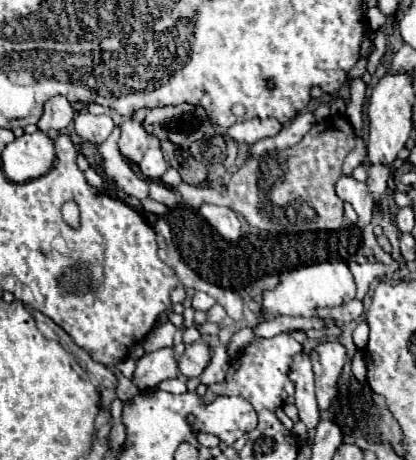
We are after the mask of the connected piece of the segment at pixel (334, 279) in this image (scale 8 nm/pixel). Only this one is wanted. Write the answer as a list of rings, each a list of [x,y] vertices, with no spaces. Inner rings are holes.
[[[315,263],[301,269],[295,269],[281,277],[281,283],[263,295],[263,315],[265,319],[273,319],[277,315],[301,315],[313,317],[317,315],[317,307],[335,307],[351,301],[355,297],[355,279],[345,263]]]

